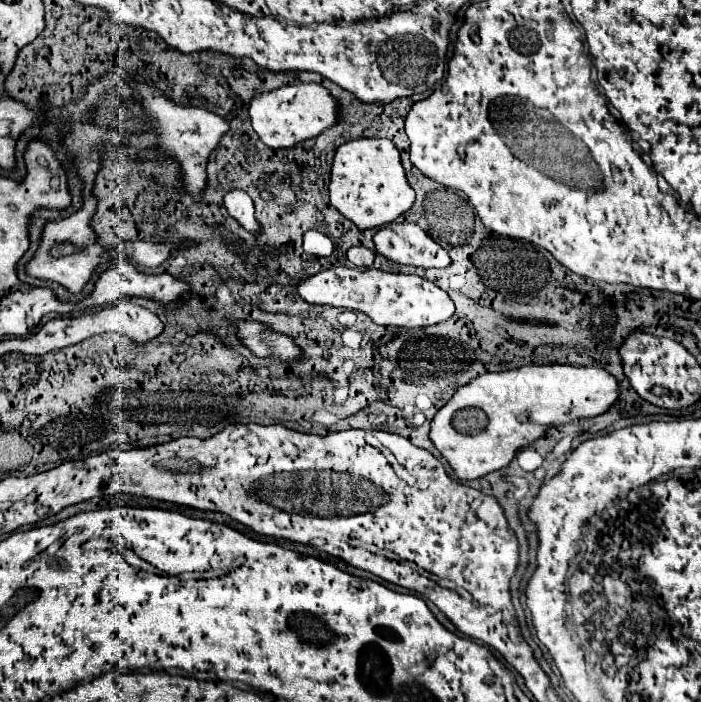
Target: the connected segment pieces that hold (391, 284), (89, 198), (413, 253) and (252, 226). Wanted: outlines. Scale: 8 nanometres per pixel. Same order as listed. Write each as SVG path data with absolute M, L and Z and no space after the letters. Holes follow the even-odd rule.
M334 266L324 272L302 278L298 284L298 296L314 306L350 308L368 314L376 324L414 328L434 326L448 320L454 314L454 302L434 282L424 280L416 274L390 274L376 268L346 268Z
M74 152L74 164L78 168L78 174L82 176L84 180L84 206L82 210L78 210L76 214L72 214L70 218L64 218L60 222L50 222L46 224L44 232L42 232L42 242L40 242L40 248L38 252L34 254L34 258L26 264L28 268L28 274L30 276L36 276L36 278L44 278L44 280L54 280L54 282L60 282L62 286L66 286L70 292L80 292L82 286L90 280L94 268L100 264L100 252L102 252L102 244L98 242L98 234L94 232L94 228L90 226L90 220L94 218L96 214L96 206L98 206L98 198L94 196L94 180L96 180L96 174L102 170L102 160L100 160L100 154L96 152L96 160L92 162L80 162L80 154ZM64 242L70 242L76 252L74 254L68 254L68 256L62 256L62 258L54 258L50 254L50 250L56 246L56 244L64 244Z
M402 222L382 226L374 236L374 248L380 256L418 268L446 268L450 256L418 224Z
M230 190L224 196L224 206L226 206L228 214L232 218L236 218L244 230L248 230L254 236L258 236L262 232L256 216L254 216L254 202L250 200L250 196L244 190Z

